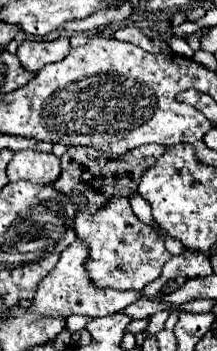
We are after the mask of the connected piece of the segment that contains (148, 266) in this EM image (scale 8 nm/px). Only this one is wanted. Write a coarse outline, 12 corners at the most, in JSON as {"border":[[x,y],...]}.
{"border":[[127,198],[77,214],[95,288],[137,290],[171,258]]}

